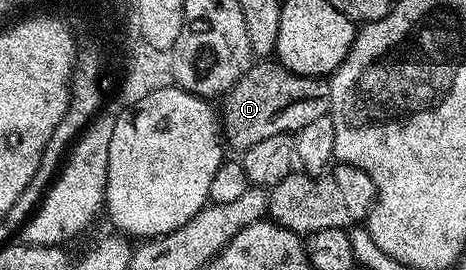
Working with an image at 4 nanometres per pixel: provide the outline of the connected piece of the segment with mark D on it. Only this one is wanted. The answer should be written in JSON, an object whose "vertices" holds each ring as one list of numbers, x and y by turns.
{"vertices":[[259,59,228,93,223,94,221,104,221,129,226,144,242,151,273,135,295,135,315,119,328,115,331,87,324,78,302,77,290,73,274,60]]}

